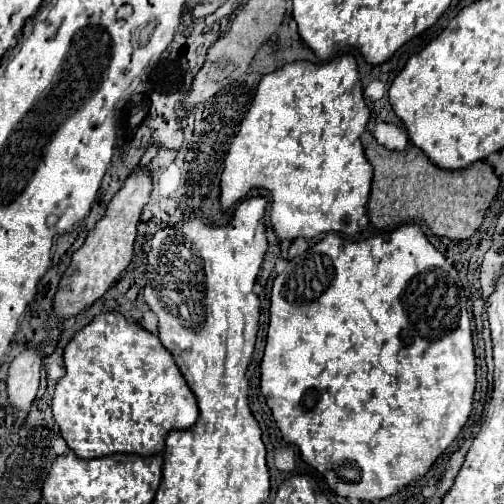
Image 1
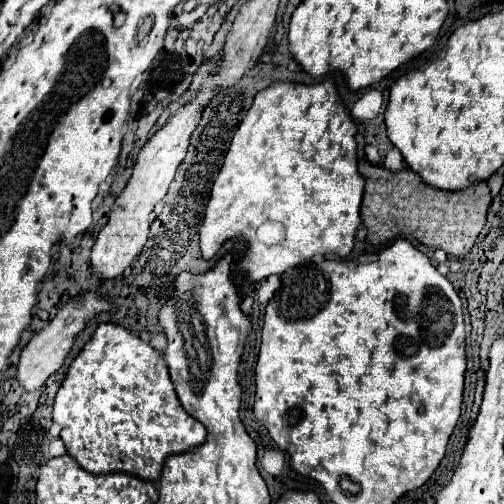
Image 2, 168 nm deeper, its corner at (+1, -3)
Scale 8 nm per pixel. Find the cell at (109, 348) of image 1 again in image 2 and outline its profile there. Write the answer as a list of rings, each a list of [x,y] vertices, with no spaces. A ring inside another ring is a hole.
[[[102,323],[90,343],[68,367],[66,379],[54,399],[54,423],[62,427],[60,439],[68,455],[92,475],[128,473],[144,481],[158,481],[166,457],[192,451],[206,441],[206,427],[182,409],[162,353],[114,323]]]

